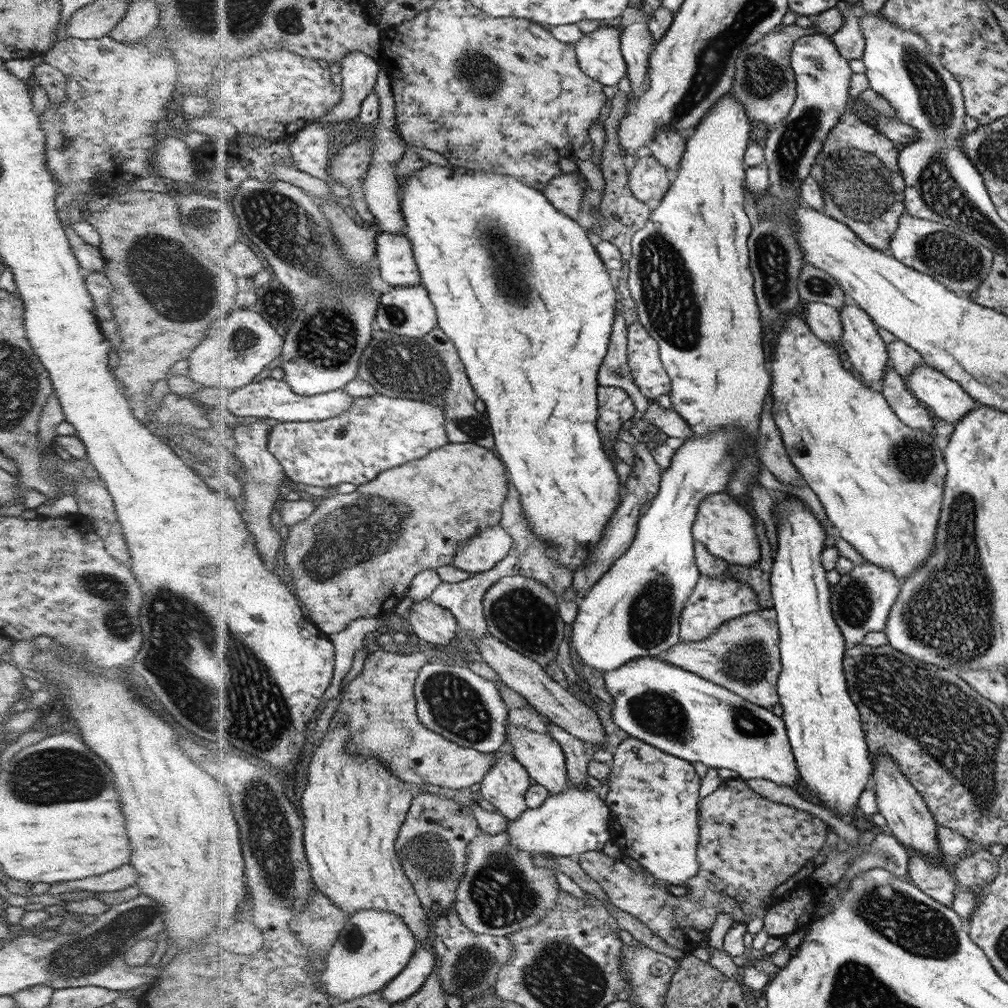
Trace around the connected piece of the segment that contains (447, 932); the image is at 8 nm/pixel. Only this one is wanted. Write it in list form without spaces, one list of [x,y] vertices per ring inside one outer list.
[[[456,908],[435,922],[434,936],[435,938],[431,937],[431,945],[439,959],[444,990],[447,996],[455,994],[464,1003],[494,991],[494,986],[499,982],[501,968],[515,954],[515,948],[508,937],[485,935],[470,930]]]

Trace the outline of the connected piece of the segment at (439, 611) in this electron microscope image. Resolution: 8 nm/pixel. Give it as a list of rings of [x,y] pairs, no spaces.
[[[431,600],[418,602],[411,610],[409,622],[418,636],[436,646],[438,644],[446,646],[454,642],[461,629],[452,610],[439,606]]]

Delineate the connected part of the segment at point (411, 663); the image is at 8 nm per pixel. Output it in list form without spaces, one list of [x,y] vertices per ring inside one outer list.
[[[373,650],[364,670],[343,694],[332,724],[350,725],[354,735],[349,744],[351,754],[381,758],[396,776],[416,789],[421,784],[433,784],[452,790],[470,790],[470,786],[482,781],[491,769],[493,756],[459,746],[452,739],[424,726],[419,715],[419,698],[416,696],[416,683],[426,667],[424,662],[426,658],[422,654],[402,658],[394,652]]]

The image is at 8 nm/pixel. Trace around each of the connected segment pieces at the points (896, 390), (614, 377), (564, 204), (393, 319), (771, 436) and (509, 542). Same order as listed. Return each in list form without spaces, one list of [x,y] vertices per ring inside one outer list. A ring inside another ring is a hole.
[[[888,367],[881,382],[881,393],[888,399],[900,420],[913,429],[922,429],[933,437],[936,435],[934,424],[936,419],[930,411],[907,389],[905,379]]]
[[[623,309],[616,316],[614,330],[610,336],[610,346],[600,365],[597,379],[599,386],[612,386],[626,391],[636,402],[636,416],[642,416],[647,409],[647,398],[639,392],[634,384],[627,357],[627,326]]]
[[[580,171],[574,174],[560,174],[546,188],[542,190],[544,195],[564,214],[577,218],[582,210],[584,200],[584,176]]]
[[[424,284],[416,286],[397,286],[392,288],[380,298],[382,308],[378,313],[377,320],[381,327],[388,332],[392,331],[402,336],[424,338],[439,326],[439,311],[432,300],[431,292]]]
[[[767,397],[764,413],[762,414],[761,428],[759,428],[759,442],[757,451],[761,456],[762,465],[776,477],[782,485],[790,486],[800,478],[800,473],[792,464],[790,457],[786,454],[783,440],[774,422],[772,412],[773,398]]]
[[[499,524],[469,538],[459,550],[455,566],[466,572],[483,573],[493,569],[513,553],[514,539]]]

